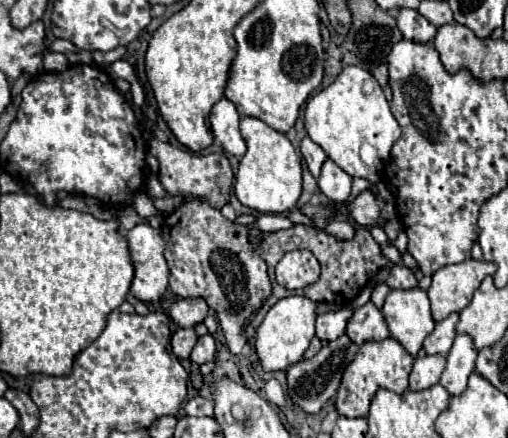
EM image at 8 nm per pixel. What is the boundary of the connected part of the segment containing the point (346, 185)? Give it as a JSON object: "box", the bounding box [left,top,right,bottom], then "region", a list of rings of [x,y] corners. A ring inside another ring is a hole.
{"box":[318,159,352,201],"region":[[[326,159],[322,165],[322,175],[318,179],[320,191],[330,201],[346,201],[352,187],[352,177],[346,175],[334,161]]]}

